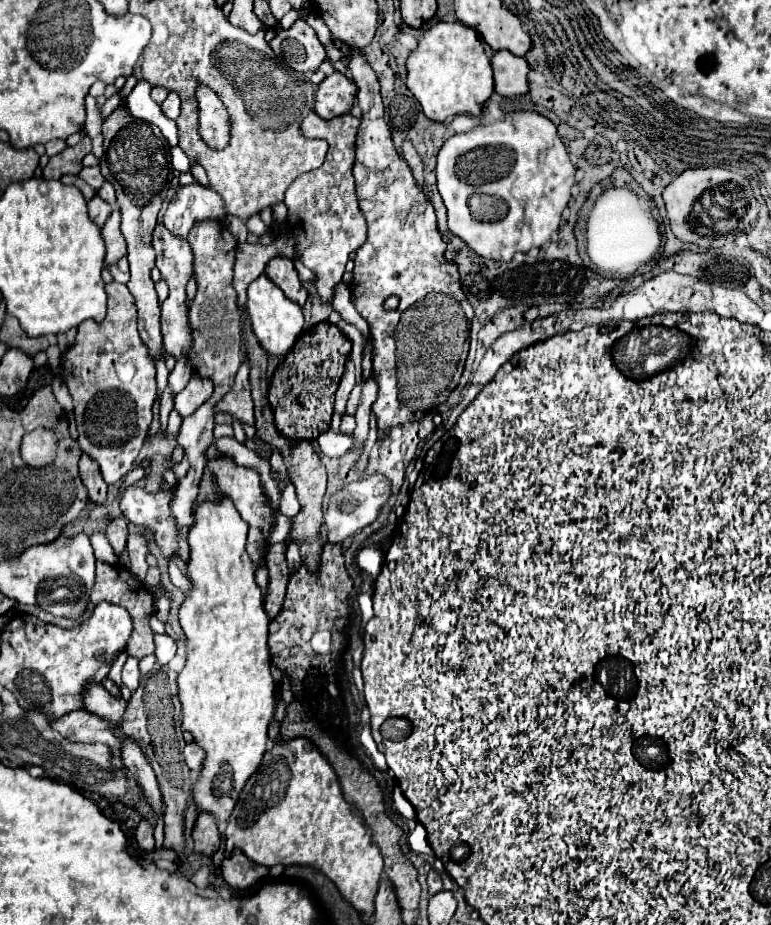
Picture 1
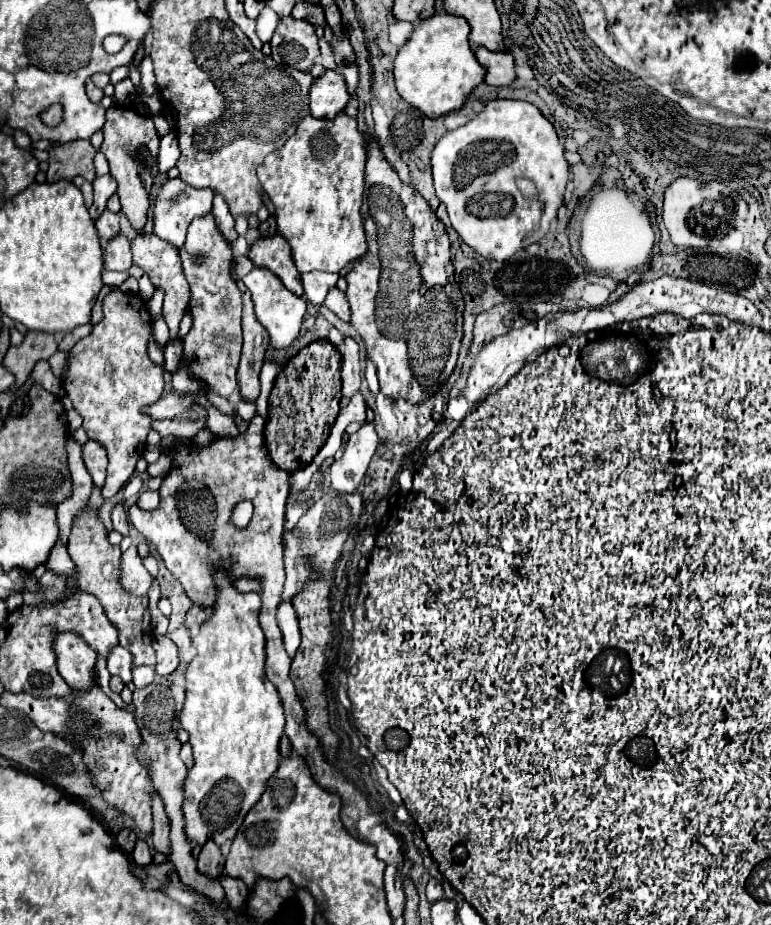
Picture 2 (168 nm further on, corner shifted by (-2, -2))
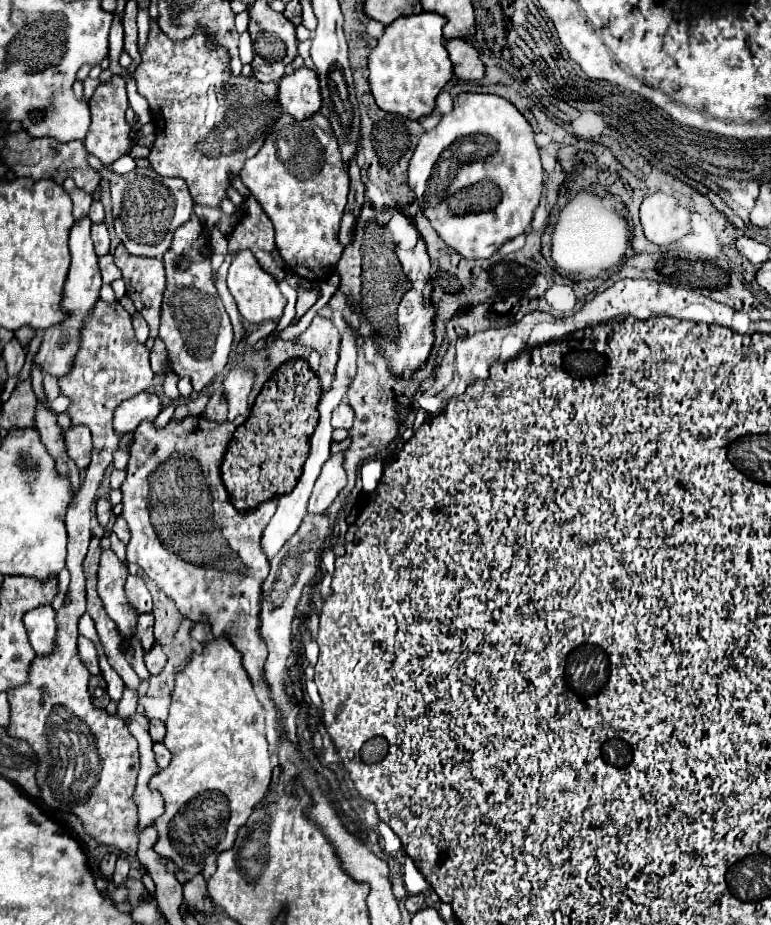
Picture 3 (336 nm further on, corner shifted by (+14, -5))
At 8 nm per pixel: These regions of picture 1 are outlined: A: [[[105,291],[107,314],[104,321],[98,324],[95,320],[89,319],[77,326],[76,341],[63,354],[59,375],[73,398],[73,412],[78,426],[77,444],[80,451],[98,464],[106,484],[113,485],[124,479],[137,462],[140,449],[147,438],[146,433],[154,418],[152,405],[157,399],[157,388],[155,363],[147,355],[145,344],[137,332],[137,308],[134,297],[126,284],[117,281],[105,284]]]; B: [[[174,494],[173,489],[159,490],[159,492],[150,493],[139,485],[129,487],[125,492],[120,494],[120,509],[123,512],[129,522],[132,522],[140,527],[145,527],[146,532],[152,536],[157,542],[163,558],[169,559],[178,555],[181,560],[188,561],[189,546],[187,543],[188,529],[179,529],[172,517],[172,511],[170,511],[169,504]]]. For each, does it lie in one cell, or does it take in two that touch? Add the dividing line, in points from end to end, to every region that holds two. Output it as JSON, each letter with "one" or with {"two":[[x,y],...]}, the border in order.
{"A":"one","B":"one"}

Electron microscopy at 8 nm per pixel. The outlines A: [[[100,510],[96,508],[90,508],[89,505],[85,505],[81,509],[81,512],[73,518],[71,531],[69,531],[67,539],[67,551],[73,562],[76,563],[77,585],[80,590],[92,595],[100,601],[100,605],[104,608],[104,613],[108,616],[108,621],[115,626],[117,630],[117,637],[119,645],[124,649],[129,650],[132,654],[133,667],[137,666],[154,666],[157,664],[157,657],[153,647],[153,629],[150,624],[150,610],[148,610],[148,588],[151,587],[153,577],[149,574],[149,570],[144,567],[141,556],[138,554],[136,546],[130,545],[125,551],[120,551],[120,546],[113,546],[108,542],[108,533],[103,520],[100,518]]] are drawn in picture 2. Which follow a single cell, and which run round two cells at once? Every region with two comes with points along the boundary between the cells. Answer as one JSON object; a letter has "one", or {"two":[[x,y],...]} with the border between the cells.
{"A":{"two":[[122,552],[118,565],[120,586],[127,593],[137,596],[145,595]]}}

